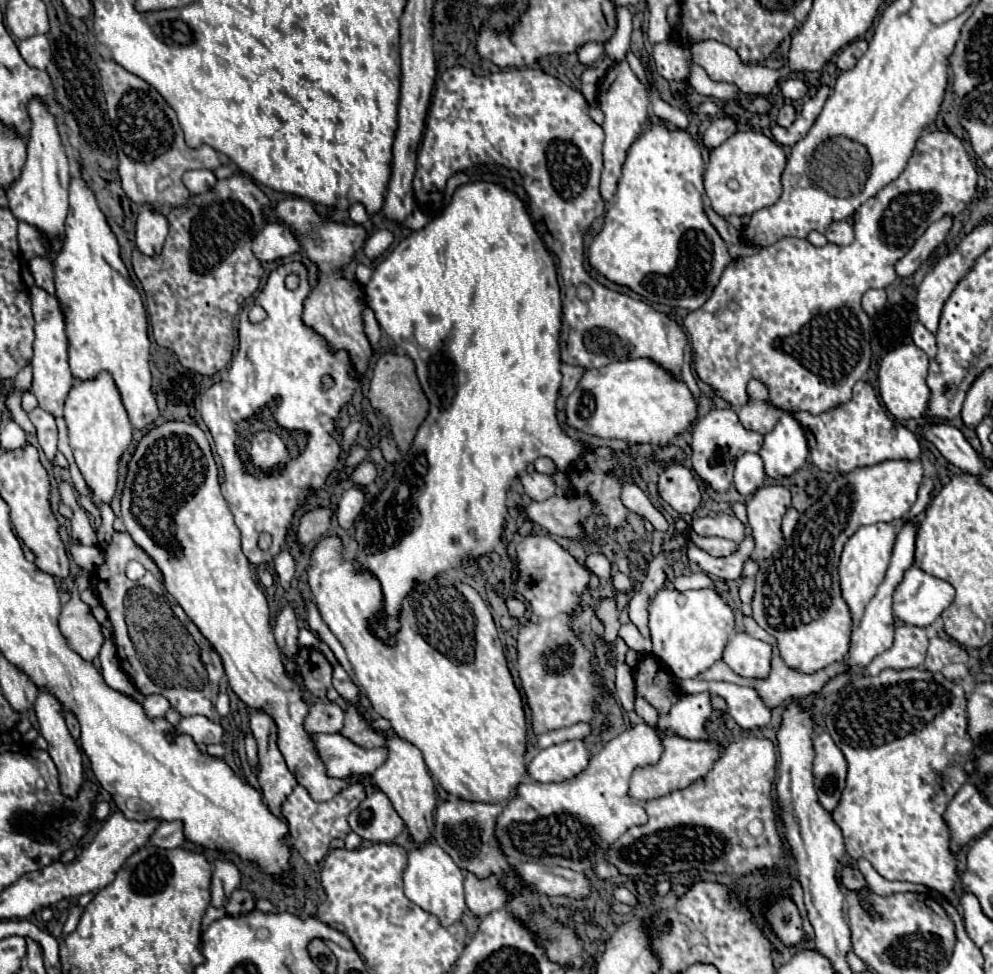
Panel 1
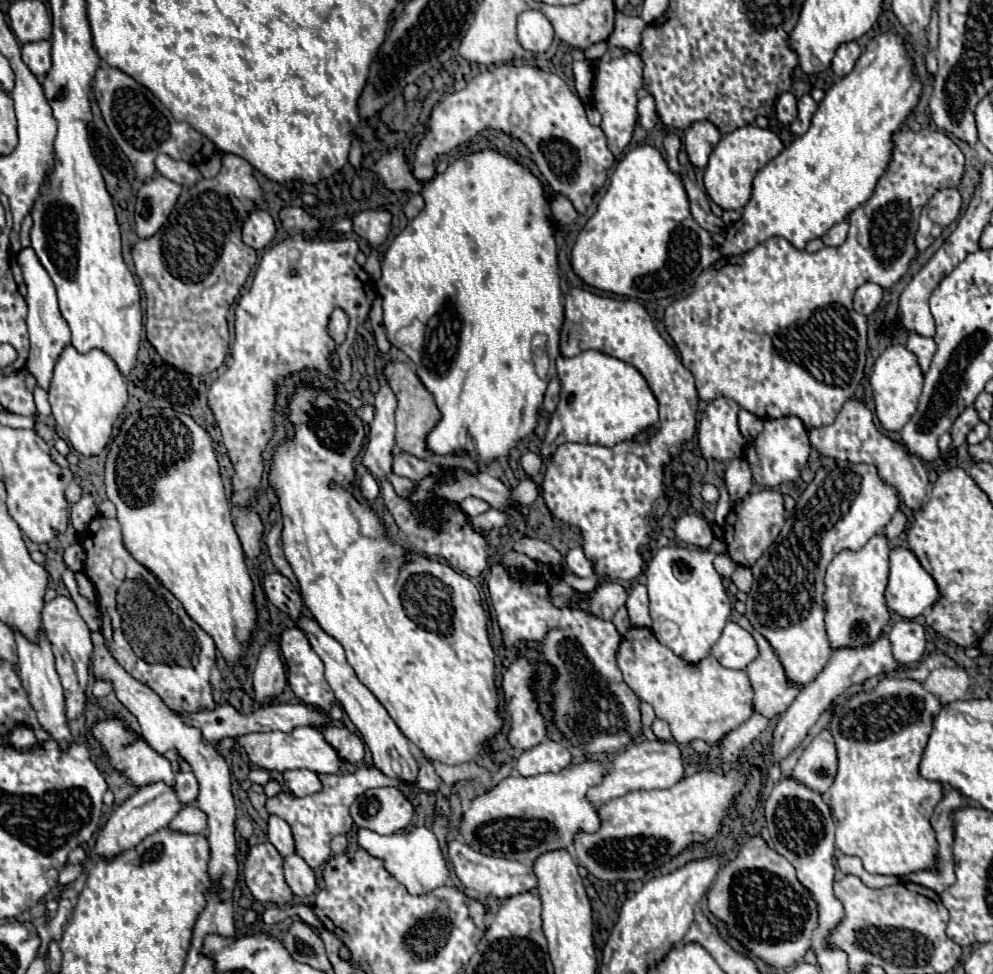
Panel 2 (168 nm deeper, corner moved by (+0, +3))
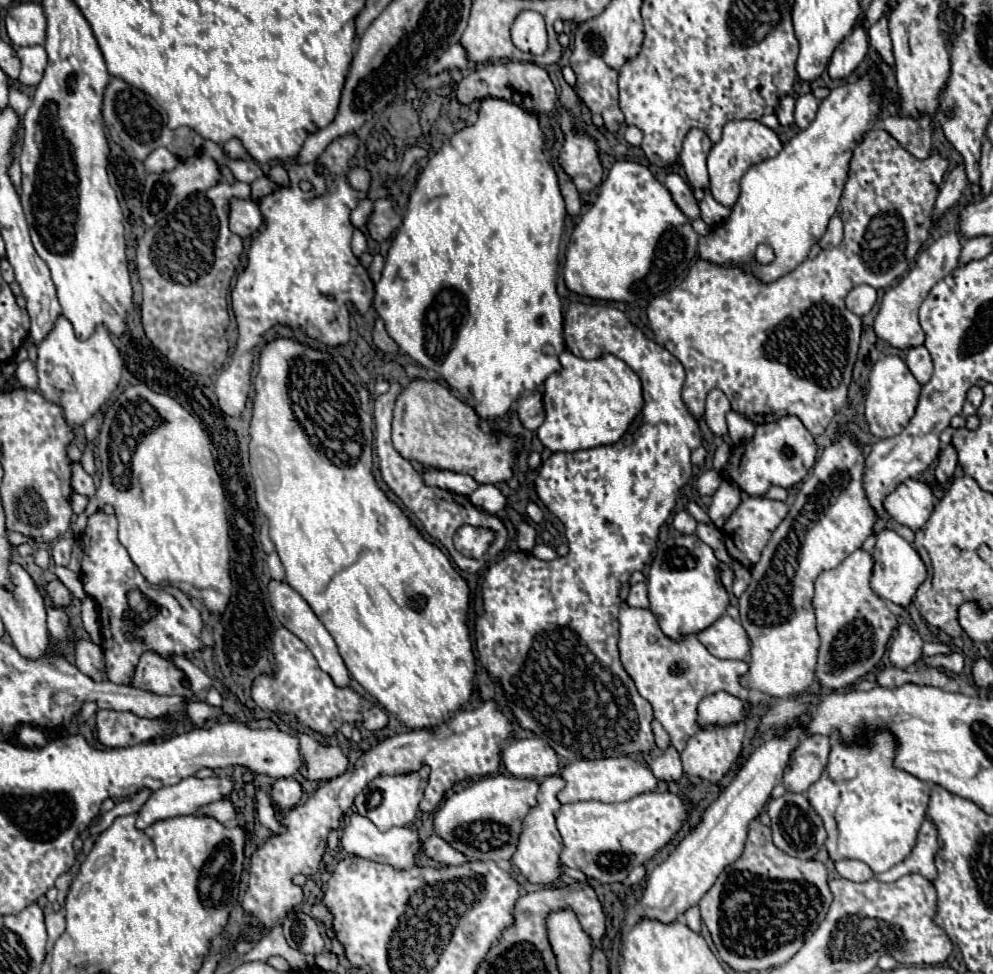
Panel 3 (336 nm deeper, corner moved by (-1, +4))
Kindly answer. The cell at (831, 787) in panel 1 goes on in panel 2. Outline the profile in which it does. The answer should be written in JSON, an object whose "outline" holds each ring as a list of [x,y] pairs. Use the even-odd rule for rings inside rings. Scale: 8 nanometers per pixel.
{"outline":[[[821,730],[805,748],[791,776],[817,794],[825,794],[837,776],[837,750],[829,730]]]}

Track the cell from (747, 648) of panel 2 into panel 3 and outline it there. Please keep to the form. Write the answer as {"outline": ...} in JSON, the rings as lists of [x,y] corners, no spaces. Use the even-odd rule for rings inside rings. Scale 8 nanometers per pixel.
{"outline":[[[722,615],[710,627],[696,633],[696,637],[714,657],[720,657],[720,659],[746,659],[748,657],[748,637],[744,637],[742,625],[736,623],[730,615]]]}

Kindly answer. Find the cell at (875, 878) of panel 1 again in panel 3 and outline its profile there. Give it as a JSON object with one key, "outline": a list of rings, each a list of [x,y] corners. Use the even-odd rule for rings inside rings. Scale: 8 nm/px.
{"outline":[[[846,859],[835,863],[835,868],[839,875],[851,881],[866,881],[872,877],[872,871],[864,865],[862,871],[862,862],[855,859]]]}

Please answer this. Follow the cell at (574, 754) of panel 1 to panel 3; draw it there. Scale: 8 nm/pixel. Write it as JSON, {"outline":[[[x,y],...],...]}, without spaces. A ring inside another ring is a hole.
{"outline":[[[538,737],[514,739],[502,749],[502,763],[514,777],[544,779],[560,771],[556,751]]]}

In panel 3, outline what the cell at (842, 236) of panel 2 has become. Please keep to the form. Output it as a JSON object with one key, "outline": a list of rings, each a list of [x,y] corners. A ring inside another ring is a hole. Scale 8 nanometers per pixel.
{"outline":[[[834,215],[834,217],[828,221],[826,233],[820,237],[818,245],[820,245],[822,249],[830,249],[830,247],[836,247],[840,241],[842,241],[842,221],[840,221],[838,215]]]}

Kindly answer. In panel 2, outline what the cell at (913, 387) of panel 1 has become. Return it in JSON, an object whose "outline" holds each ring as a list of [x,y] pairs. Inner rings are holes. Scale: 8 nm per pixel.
{"outline":[[[889,346],[881,356],[875,360],[873,374],[871,374],[871,386],[873,386],[873,400],[875,400],[875,414],[885,430],[897,432],[901,430],[909,418],[915,414],[921,388],[923,388],[923,372],[921,366],[911,350],[905,346]]]}

